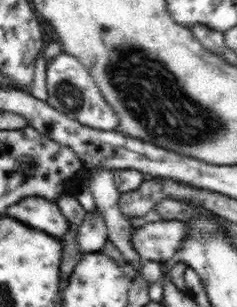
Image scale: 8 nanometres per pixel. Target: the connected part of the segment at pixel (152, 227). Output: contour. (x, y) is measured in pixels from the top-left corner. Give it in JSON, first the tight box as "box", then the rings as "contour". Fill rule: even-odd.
{"box":[131,219,184,262],"contour":[[[160,219],[134,229],[131,243],[144,261],[166,262],[177,251],[184,232],[181,221]]]}

